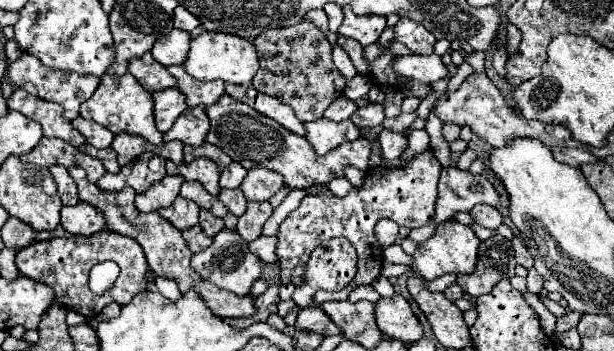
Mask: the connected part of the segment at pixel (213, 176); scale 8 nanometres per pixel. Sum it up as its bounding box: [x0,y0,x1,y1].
[165,158,221,196]

